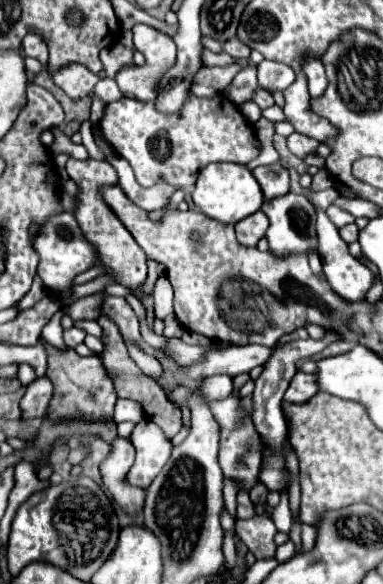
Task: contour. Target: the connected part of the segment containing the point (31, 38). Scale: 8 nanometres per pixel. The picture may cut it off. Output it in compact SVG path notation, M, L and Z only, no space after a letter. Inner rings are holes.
M33 32L26 34L22 41L22 46L26 56L34 56L36 60L40 60L44 66L48 64L48 48L44 39Z

